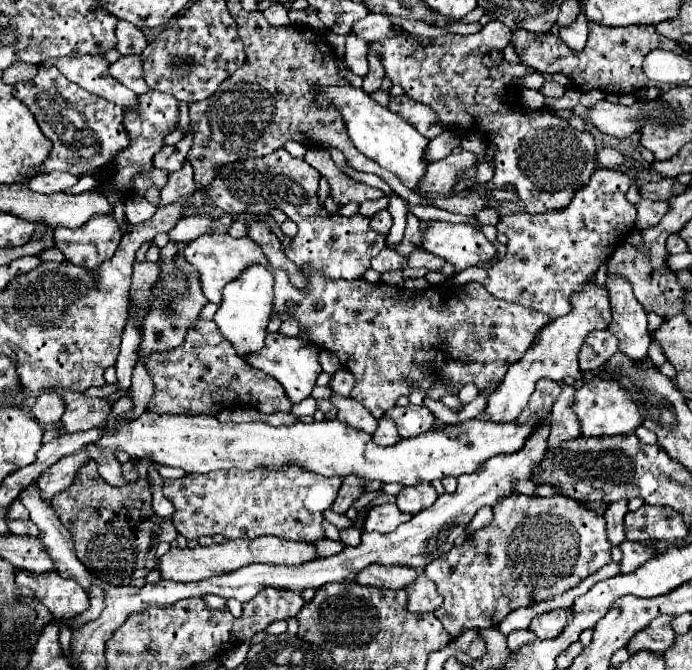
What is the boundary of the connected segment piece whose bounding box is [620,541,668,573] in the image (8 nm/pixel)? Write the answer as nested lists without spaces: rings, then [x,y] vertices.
[[[624,541],[620,545],[622,549],[622,561],[620,561],[620,573],[630,573],[634,571],[634,567],[638,567],[638,563],[646,563],[646,559],[650,559],[650,555],[656,555],[658,551],[666,549],[668,543],[658,543],[658,547],[654,551],[646,551],[646,547],[642,547],[640,543],[634,541]]]

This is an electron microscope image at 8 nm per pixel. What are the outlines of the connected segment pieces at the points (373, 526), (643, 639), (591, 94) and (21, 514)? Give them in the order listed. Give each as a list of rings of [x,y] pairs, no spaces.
[[[386,503],[386,505],[376,505],[370,509],[366,517],[364,531],[378,531],[378,533],[390,533],[394,531],[400,523],[410,521],[410,513],[402,513],[396,503]]]
[[[660,615],[658,619],[654,619],[648,627],[644,627],[642,631],[638,631],[630,643],[626,645],[628,653],[638,653],[644,649],[663,653],[665,649],[674,643],[675,633],[670,631],[670,615]]]
[[[586,91],[586,93],[580,95],[580,103],[582,103],[584,107],[594,107],[594,103],[598,103],[598,101],[604,99],[604,97],[606,97],[604,91]]]
[[[16,497],[14,503],[10,505],[10,513],[8,513],[8,519],[28,519],[28,511],[26,507],[22,505],[22,501]]]

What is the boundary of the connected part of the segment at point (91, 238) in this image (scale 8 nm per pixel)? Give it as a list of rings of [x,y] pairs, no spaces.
[[[112,215],[90,219],[90,223],[86,223],[86,227],[78,227],[78,231],[58,227],[54,237],[56,247],[66,255],[66,259],[84,269],[94,269],[110,259],[122,239]]]

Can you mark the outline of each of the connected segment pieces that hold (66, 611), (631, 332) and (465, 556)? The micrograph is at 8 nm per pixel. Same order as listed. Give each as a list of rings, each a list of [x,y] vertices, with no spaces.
[[[26,571],[16,573],[20,587],[30,587],[42,605],[46,605],[54,619],[70,619],[86,611],[88,595],[72,579],[62,579],[56,571],[30,575]]]
[[[608,275],[606,287],[610,289],[612,323],[608,331],[618,339],[622,353],[636,361],[646,357],[646,349],[652,343],[646,329],[646,315],[640,315],[640,301],[634,297],[630,281],[618,275]]]
[[[512,493],[500,499],[492,511],[494,519],[490,525],[478,529],[462,545],[454,545],[448,553],[440,555],[424,569],[424,575],[436,583],[436,589],[444,597],[442,607],[434,615],[442,621],[450,637],[458,637],[466,629],[478,631],[498,627],[510,611],[554,599],[610,563],[610,543],[604,531],[604,517],[588,507],[582,507],[582,503],[574,499],[566,499],[562,495],[542,499]]]

